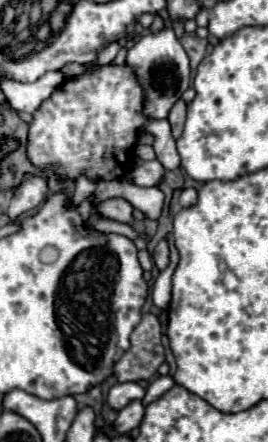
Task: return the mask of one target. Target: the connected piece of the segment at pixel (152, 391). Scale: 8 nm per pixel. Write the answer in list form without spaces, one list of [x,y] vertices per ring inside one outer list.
[[[158,376],[154,382],[150,382],[150,386],[146,388],[146,394],[144,394],[144,398],[142,398],[142,404],[144,406],[148,406],[150,402],[154,402],[154,400],[158,400],[166,390],[170,390],[174,386],[174,380],[172,380],[172,376]]]

